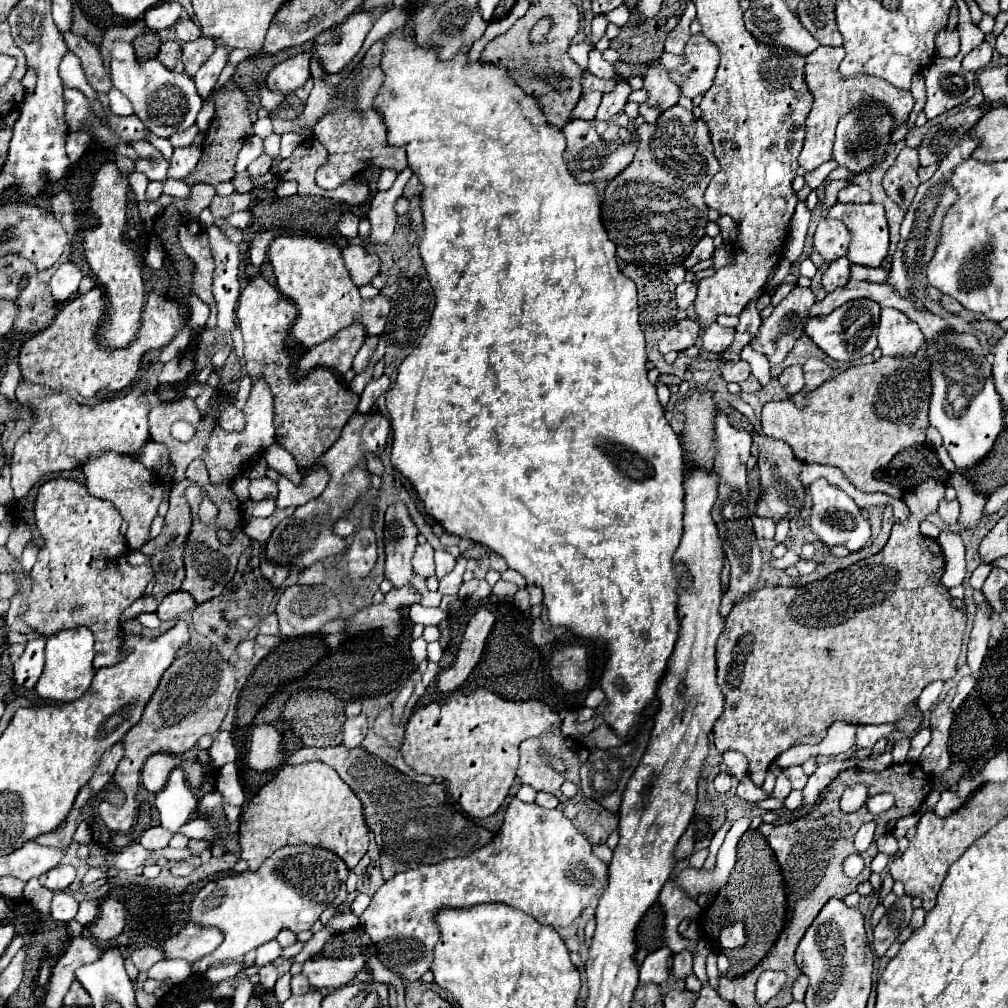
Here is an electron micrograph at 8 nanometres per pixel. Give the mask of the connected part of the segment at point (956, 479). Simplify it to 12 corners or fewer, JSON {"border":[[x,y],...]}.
{"border":[[952,472],[954,486],[960,502],[960,526],[978,526],[986,498],[970,482]]}

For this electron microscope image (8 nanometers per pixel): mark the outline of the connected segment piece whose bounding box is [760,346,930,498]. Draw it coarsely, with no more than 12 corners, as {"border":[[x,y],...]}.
{"border":[[924,346],[764,404],[762,432],[860,492],[922,444]]}

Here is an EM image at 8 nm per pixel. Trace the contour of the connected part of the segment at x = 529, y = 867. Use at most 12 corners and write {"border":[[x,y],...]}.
{"border":[[512,798],[466,858],[384,882],[360,924],[406,982],[442,908],[570,926],[608,864],[560,810]]}

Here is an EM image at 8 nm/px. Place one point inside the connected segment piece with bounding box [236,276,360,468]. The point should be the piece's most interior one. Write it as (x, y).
(309, 413)

